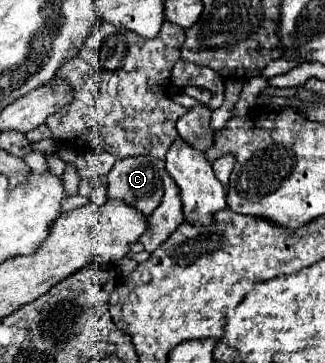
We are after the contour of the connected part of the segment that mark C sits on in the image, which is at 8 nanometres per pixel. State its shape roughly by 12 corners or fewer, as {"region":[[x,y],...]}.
{"region":[[120,159],[108,199],[150,217],[164,195],[164,161]]}

